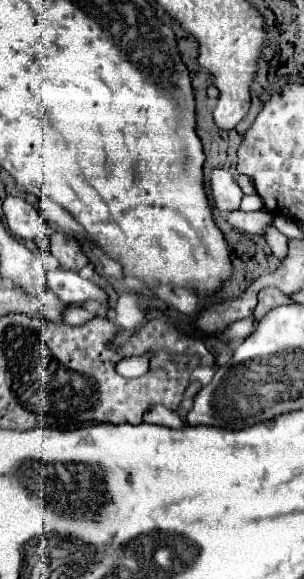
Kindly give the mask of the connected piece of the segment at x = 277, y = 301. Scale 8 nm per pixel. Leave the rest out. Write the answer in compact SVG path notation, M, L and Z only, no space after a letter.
M263 289L261 293L259 293L259 305L257 305L257 309L255 309L255 317L263 317L269 309L267 307L277 307L277 305L281 305L281 299L283 299L283 295L277 291L277 289Z

